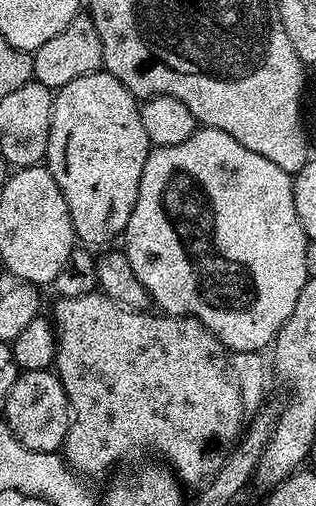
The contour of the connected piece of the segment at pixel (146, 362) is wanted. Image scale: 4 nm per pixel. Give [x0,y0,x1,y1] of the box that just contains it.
[52,292,244,487]

